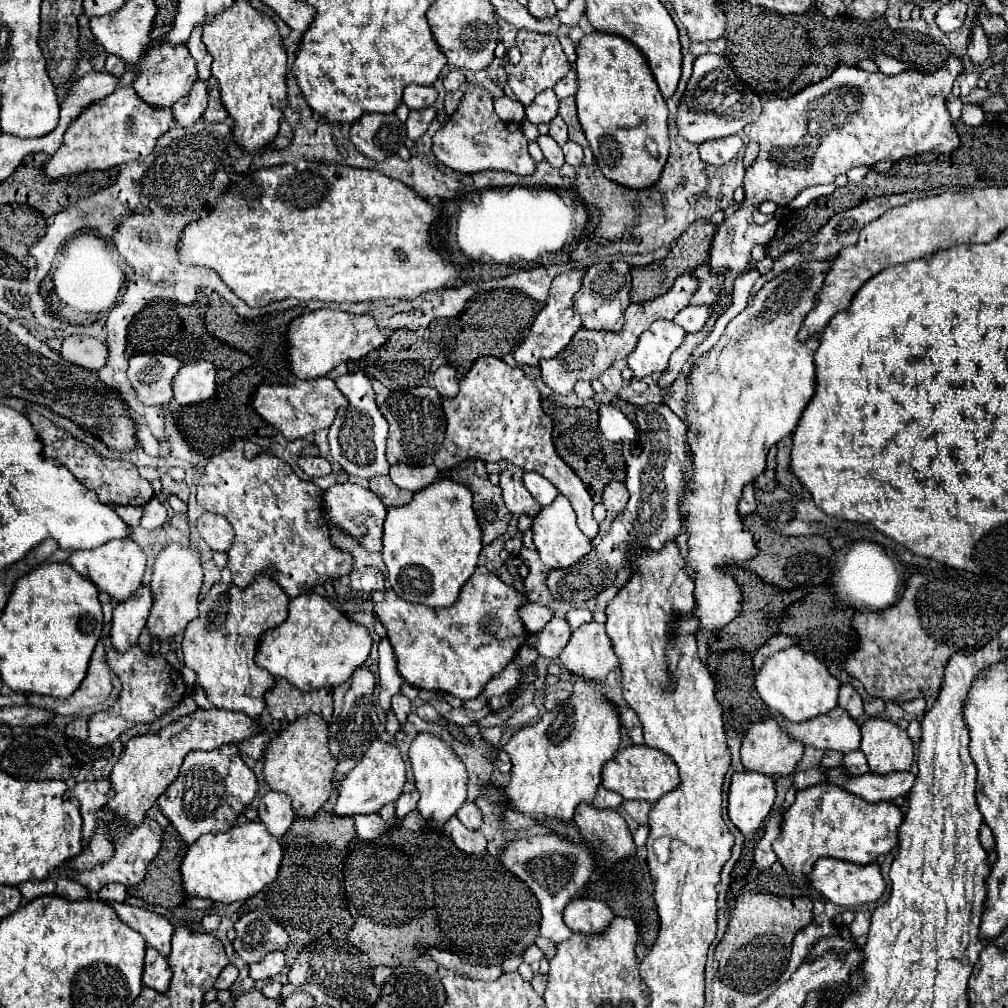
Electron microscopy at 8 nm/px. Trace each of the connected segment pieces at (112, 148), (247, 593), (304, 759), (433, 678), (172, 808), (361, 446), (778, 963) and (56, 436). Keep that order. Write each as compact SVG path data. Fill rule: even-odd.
M117 86L117 90L89 106L65 132L65 140L57 154L45 164L45 174L61 178L87 170L109 170L123 162L145 158L155 148L159 136L163 136L173 122L171 108L153 108L135 96L131 86Z
M271 570L257 576L245 590L215 584L199 602L199 618L191 620L183 632L183 662L195 672L197 684L217 710L237 710L253 720L261 718L265 694L273 688L275 678L255 664L255 654L261 636L285 622L287 606L289 598L273 582Z
M313 712L299 716L295 722L287 724L277 736L271 738L263 762L265 782L271 786L271 790L289 794L295 814L307 818L315 816L315 812L321 810L323 804L331 798L335 788L333 772L337 760L333 760L333 754L329 752L329 722Z
M477 566L457 604L449 608L409 604L395 596L393 590L373 592L375 614L387 630L399 674L419 690L441 690L461 700L477 698L487 682L515 660L527 634L519 618L519 608L525 604L523 594L483 566Z
M227 744L211 752L189 752L185 756L185 764L181 766L179 776L161 794L157 804L171 820L179 836L187 844L193 844L203 834L229 830L241 810L255 798L257 788L257 778L239 756L237 746Z
M355 372L355 374L339 376L335 384L343 392L343 396L349 400L349 404L337 412L335 422L329 428L331 456L343 466L343 470L349 476L371 480L375 476L389 474L389 462L385 458L385 440L387 440L389 424L381 416L375 404L375 392L373 392L371 380L367 378L365 372Z
M755 892L741 894L731 914L729 926L715 948L721 982L743 994L757 994L783 984L783 974L791 958L793 936L811 924L811 908L813 902L805 896L787 898Z
M43 420L39 424L37 430L41 442L43 442L43 452L47 458L63 464L65 468L69 468L77 480L81 480L81 484L85 484L89 490L97 492L99 500L107 506L111 504L123 504L123 506L143 506L153 498L153 488L151 484L139 476L137 466L127 462L127 460L105 460L99 454L95 454L95 450L75 438L71 438L67 432L63 432L61 428L57 428L55 424L51 424L49 420Z

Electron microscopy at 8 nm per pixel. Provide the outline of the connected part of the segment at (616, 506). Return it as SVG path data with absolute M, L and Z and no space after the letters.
M611 482L605 486L603 490L603 504L607 508L607 516L605 520L601 522L601 530L607 532L609 530L609 524L613 522L613 518L625 510L625 504L629 500L629 492L625 488L623 482Z

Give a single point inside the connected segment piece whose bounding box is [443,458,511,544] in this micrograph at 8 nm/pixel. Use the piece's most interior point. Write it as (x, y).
(493, 517)

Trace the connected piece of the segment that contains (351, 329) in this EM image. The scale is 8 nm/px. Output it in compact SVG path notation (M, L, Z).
M315 310L295 318L289 324L289 366L291 374L301 380L325 376L341 362L359 360L371 350L381 348L387 342L387 332L379 328L371 314L349 314L341 310Z

